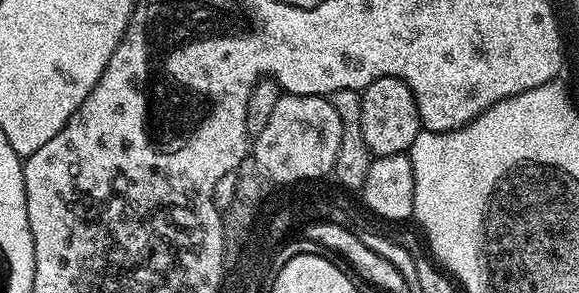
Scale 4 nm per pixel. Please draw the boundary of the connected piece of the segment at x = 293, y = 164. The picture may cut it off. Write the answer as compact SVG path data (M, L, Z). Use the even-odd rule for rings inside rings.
M283 93L272 108L264 130L252 142L252 157L261 160L277 178L300 178L331 173L340 152L340 115L332 108L329 97L316 94Z

